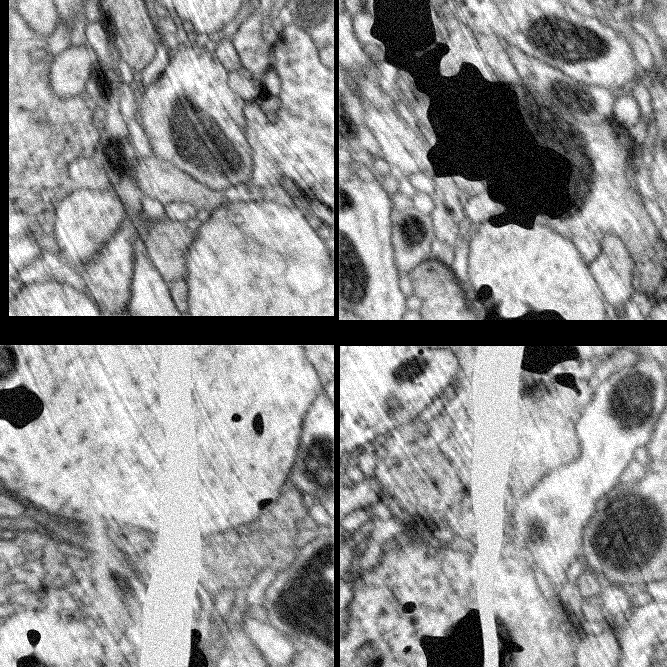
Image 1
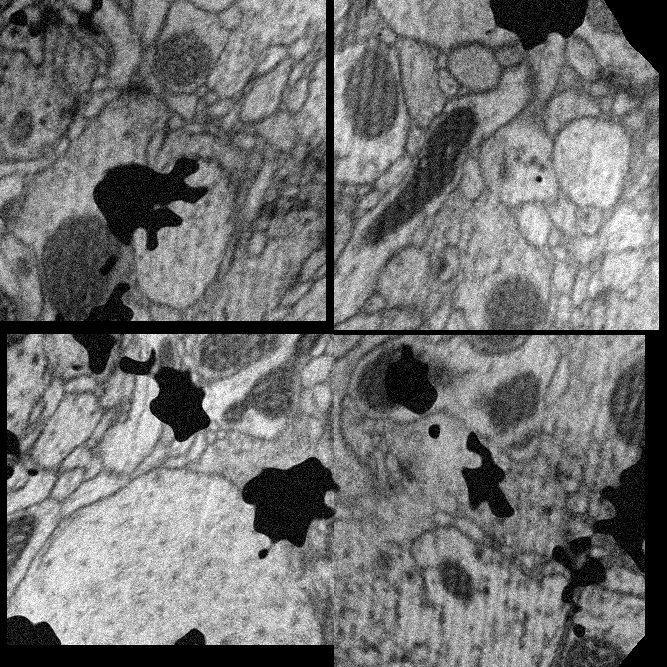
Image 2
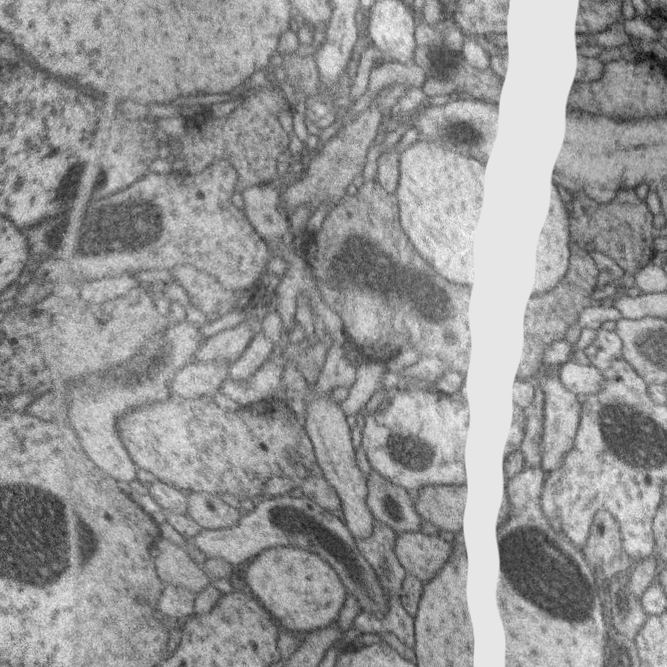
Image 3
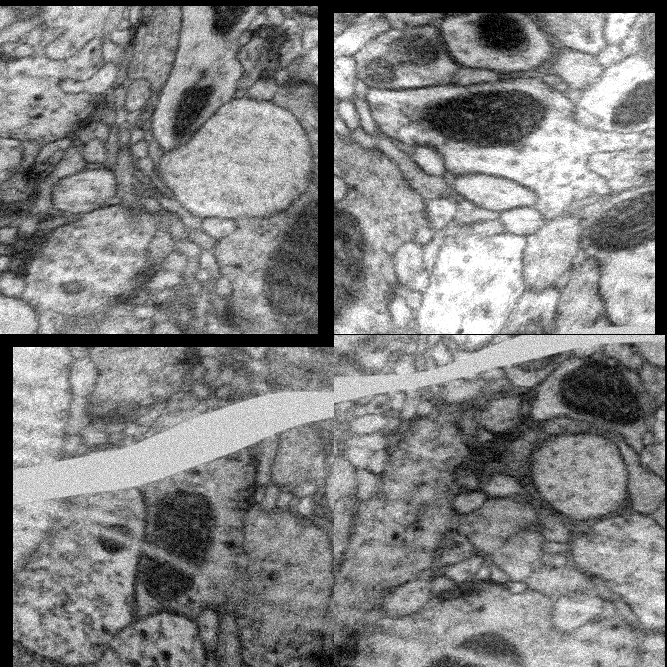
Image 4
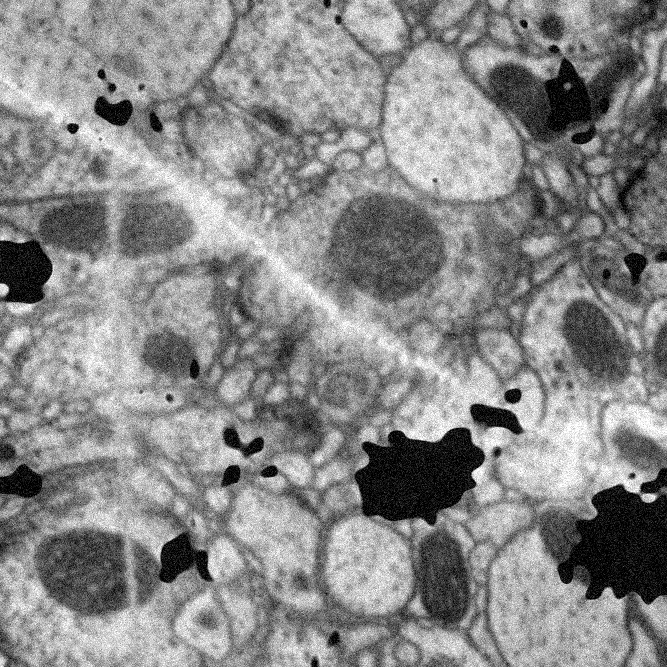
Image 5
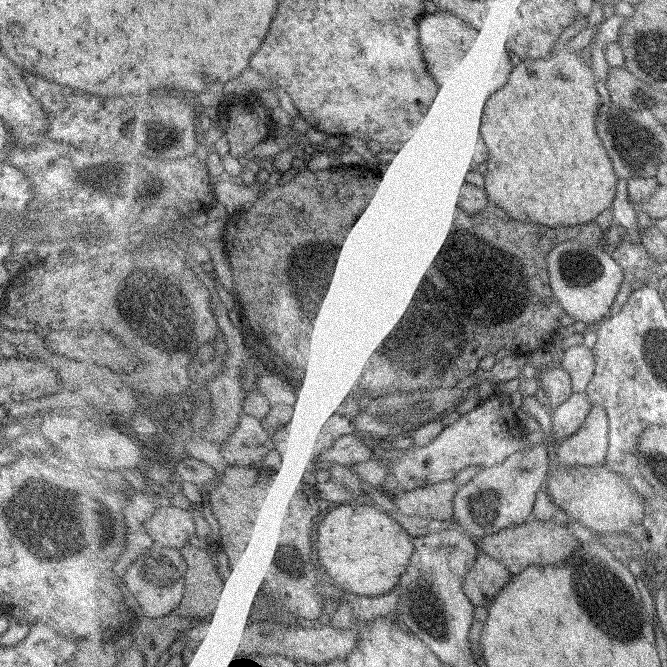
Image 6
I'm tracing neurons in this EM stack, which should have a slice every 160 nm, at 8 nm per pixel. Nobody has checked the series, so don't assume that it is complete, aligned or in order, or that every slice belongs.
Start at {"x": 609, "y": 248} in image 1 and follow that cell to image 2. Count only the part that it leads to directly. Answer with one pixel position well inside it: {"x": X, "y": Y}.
{"x": 165, "y": 145}

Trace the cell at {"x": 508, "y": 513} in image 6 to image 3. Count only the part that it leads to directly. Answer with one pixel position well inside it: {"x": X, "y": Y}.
{"x": 390, "y": 505}

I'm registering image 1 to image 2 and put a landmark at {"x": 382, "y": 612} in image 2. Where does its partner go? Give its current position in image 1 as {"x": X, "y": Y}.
{"x": 47, "y": 607}

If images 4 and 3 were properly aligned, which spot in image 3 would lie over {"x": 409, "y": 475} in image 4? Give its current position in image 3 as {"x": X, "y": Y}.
{"x": 231, "y": 440}

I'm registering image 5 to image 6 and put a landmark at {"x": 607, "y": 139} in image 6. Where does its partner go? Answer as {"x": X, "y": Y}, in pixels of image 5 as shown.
{"x": 518, "y": 103}

